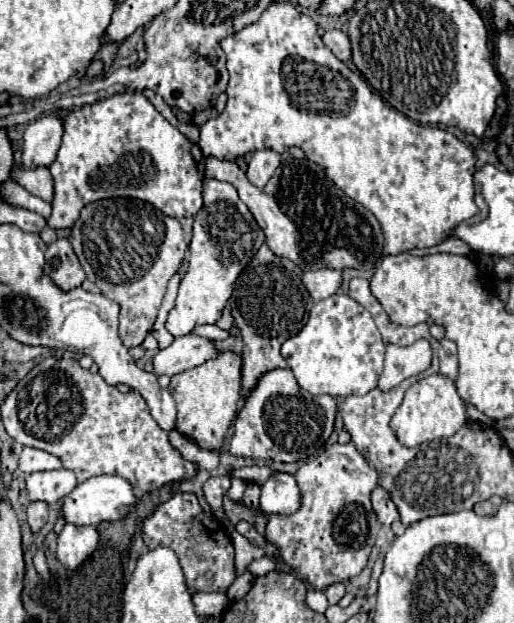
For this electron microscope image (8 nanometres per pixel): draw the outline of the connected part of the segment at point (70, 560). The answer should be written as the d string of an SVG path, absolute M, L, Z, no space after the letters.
M67 523L57 537L57 559L69 567L77 569L99 545L99 533L93 525L73 525Z

